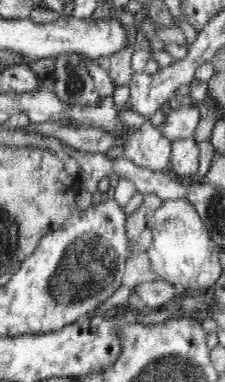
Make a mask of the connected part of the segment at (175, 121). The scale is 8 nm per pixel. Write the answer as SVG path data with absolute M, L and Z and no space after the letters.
M185 100L181 102L176 111L166 116L167 123L160 130L170 141L194 136L199 120L202 119L199 105L189 104Z

